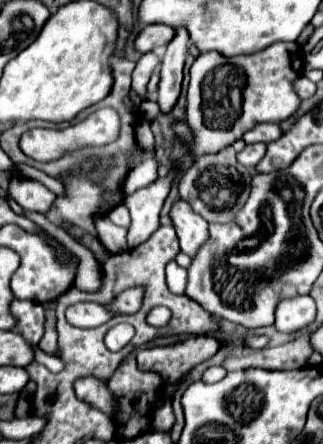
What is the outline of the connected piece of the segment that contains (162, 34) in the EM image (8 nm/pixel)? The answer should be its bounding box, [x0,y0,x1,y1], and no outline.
[135,23,175,53]

